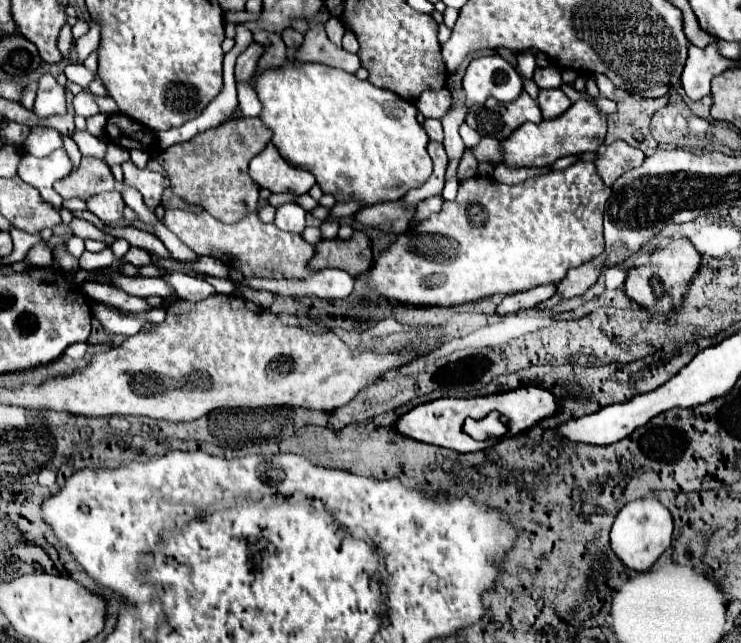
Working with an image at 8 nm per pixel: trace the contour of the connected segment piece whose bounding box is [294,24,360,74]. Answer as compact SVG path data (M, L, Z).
M324 24L310 26L304 38L304 44L294 56L300 62L322 62L326 66L336 66L348 72L356 72L360 68L360 58L356 54L348 54L342 48L336 48L324 30Z

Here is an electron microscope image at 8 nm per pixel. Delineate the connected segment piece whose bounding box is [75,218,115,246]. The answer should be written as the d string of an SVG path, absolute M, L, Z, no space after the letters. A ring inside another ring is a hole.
M77 218L77 234L75 236L78 236L82 239L102 241L107 246L110 246L115 240L113 236L103 232L92 223L79 218Z

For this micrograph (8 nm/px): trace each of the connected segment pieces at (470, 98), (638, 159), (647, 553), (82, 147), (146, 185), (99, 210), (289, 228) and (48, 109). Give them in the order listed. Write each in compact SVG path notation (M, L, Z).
M480 56L468 64L462 88L468 106L480 106L490 96L512 102L522 92L522 78L502 56Z
M616 140L610 146L602 146L602 150L594 160L598 176L604 180L606 186L612 186L618 176L640 166L642 162L644 162L644 152L640 148L630 146L624 140Z
M652 496L628 502L618 512L610 532L610 546L614 554L632 570L648 570L658 560L658 556L670 546L670 540L672 540L670 510L658 498Z
M75 129L72 138L83 156L94 156L104 159L107 145L91 135L88 131Z
M132 160L124 162L122 170L124 170L124 182L130 186L136 186L140 190L140 194L144 196L146 206L154 210L162 200L164 176L148 170L148 168L138 168Z
M112 190L112 192L102 192L102 194L96 194L88 200L88 210L94 212L104 224L110 224L110 222L118 222L122 218L122 210L124 210L124 198L118 190Z
M284 204L276 210L274 224L286 232L302 232L306 228L306 212L298 204Z
M44 74L38 82L38 96L34 104L34 114L38 118L50 118L56 114L66 114L66 96L64 86L58 84L58 80L52 74Z

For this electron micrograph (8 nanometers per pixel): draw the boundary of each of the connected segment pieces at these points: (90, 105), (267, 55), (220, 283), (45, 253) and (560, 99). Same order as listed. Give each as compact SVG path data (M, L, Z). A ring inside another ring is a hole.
M84 88L80 94L76 94L74 110L76 110L78 116L84 116L84 118L90 118L90 116L100 112L98 104L96 104L96 96L88 88Z
M254 30L254 40L266 44L266 52L260 58L258 68L272 68L272 66L282 66L286 60L286 46L282 38L276 32L266 32L266 30Z
M202 276L202 278L208 280L216 288L216 292L220 292L220 294L232 294L234 292L232 280L218 280L218 278L210 278L210 276Z
M38 242L38 244L26 254L24 260L30 262L32 266L38 266L38 268L50 266L50 262L52 262L52 252L50 252L50 248L46 246L46 242Z
M560 88L540 90L538 104L540 104L542 116L544 116L546 120L550 120L550 118L558 118L560 114L564 114L564 112L572 106L570 98L568 98Z

